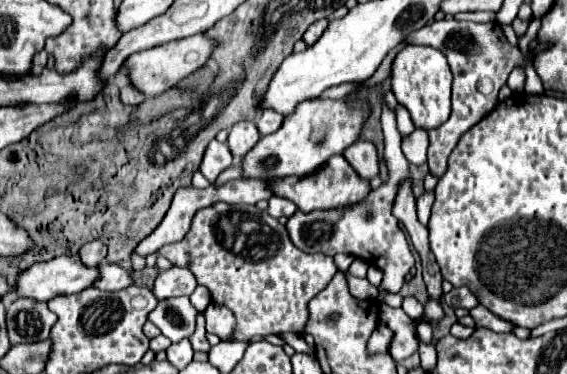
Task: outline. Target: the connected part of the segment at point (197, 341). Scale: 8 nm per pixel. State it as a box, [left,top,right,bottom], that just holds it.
[189,312,209,352]

